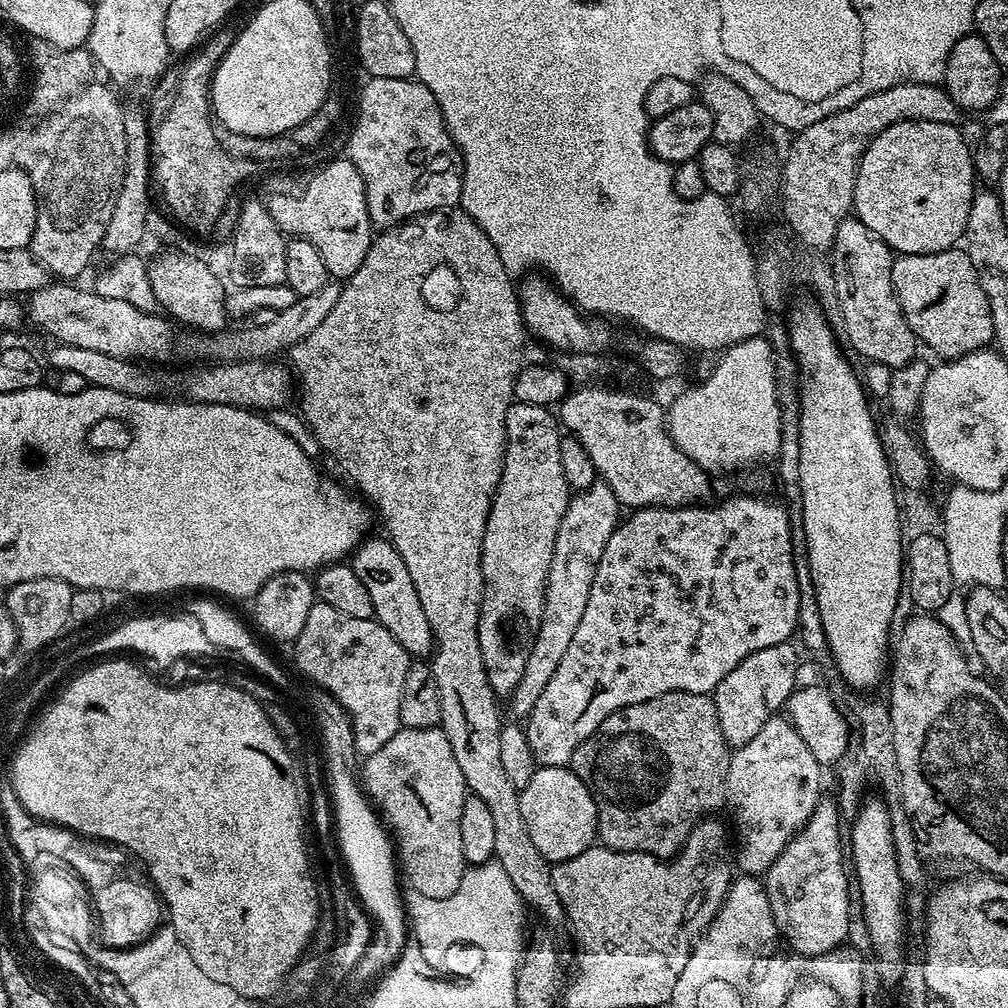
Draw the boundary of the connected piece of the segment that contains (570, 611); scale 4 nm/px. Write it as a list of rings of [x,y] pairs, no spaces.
[[[603,482],[591,484],[585,492],[575,493],[569,499],[568,509],[558,526],[552,547],[548,582],[544,587],[542,622],[536,631],[530,658],[526,658],[526,670],[522,670],[522,678],[510,697],[513,714],[520,716],[516,718],[526,718],[532,713],[534,702],[538,702],[542,690],[546,690],[546,682],[554,678],[554,670],[558,670],[558,662],[562,662],[562,657],[566,655],[570,641],[578,630],[578,622],[582,622],[602,550],[606,550],[606,542],[610,542],[610,534],[614,534],[621,519],[622,505],[614,490]]]

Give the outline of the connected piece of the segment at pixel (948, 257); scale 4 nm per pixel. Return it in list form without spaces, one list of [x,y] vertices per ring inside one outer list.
[[[955,247],[934,254],[897,255],[892,261],[892,281],[894,294],[902,306],[902,314],[910,330],[923,347],[925,344],[934,355],[940,356],[936,358],[944,362],[957,360],[971,352],[987,349],[993,343],[994,322],[990,314],[990,302],[982,290],[967,251]]]

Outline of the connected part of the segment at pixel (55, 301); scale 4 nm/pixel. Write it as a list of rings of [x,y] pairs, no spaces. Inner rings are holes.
[[[50,282],[27,297],[27,319],[33,320],[42,331],[49,332],[53,341],[82,346],[85,350],[99,350],[101,354],[133,362],[164,362],[160,360],[180,351],[193,352],[200,362],[220,364],[236,364],[239,360],[267,360],[279,357],[279,352],[280,355],[287,353],[326,319],[326,314],[330,314],[331,308],[337,304],[341,290],[339,283],[330,282],[322,286],[318,294],[298,296],[290,310],[276,312],[273,320],[263,326],[229,327],[223,332],[188,330],[179,340],[171,319],[156,312],[143,312],[128,302],[104,298],[95,290],[87,292],[76,286],[72,282]]]

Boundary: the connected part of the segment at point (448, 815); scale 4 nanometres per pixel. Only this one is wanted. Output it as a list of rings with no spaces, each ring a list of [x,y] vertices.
[[[439,726],[434,728],[401,727],[400,732],[394,734],[394,738],[390,738],[390,742],[386,742],[386,746],[382,746],[382,750],[378,750],[378,754],[370,754],[363,761],[363,764],[364,780],[362,776],[362,787],[369,801],[378,809],[383,823],[390,829],[390,836],[394,841],[394,852],[398,857],[398,868],[403,879],[404,876],[408,879],[408,884],[412,887],[409,889],[415,895],[434,898],[435,900],[450,898],[450,894],[454,894],[454,890],[458,890],[458,882],[462,882],[466,871],[464,855],[462,854],[462,806],[465,796],[469,795],[469,790],[468,785],[464,783],[462,778],[462,766],[458,766],[458,758],[454,758],[454,750],[450,750],[450,742],[446,738],[443,728]]]

